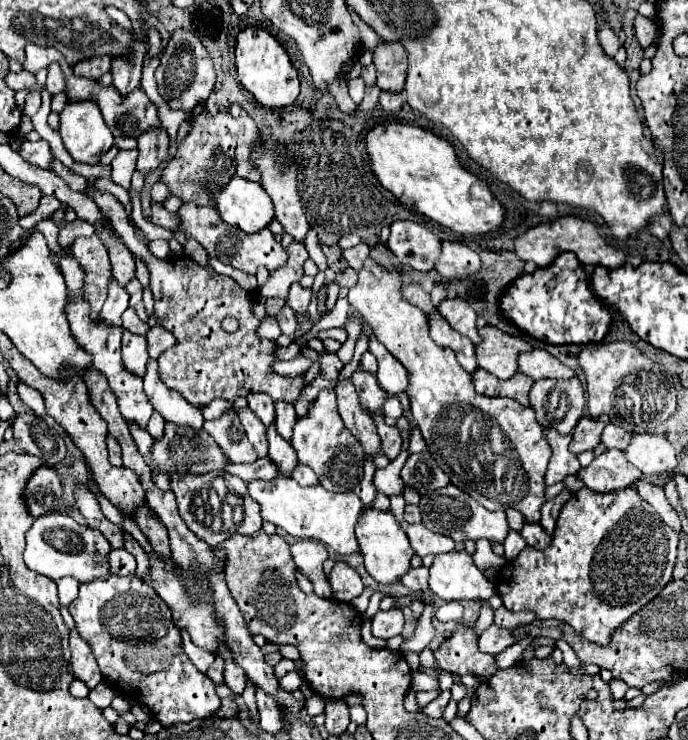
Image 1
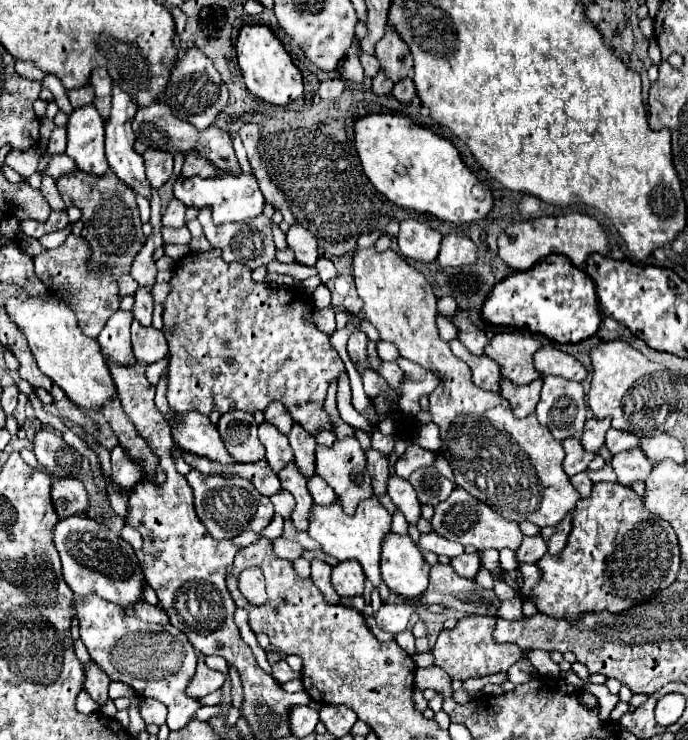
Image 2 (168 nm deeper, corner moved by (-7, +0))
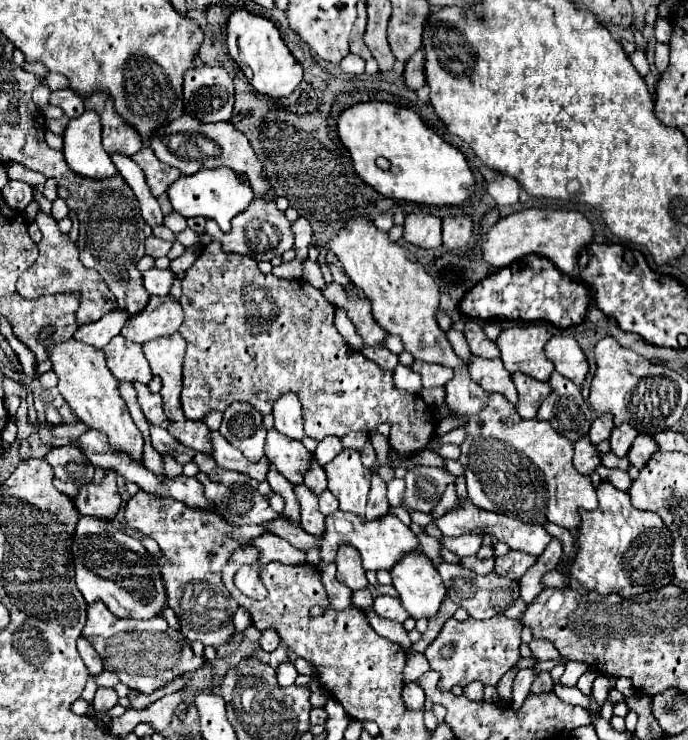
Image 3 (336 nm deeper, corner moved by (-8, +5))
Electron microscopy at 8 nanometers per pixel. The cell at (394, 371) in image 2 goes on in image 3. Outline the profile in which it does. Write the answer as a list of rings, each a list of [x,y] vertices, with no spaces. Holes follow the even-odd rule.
[[[397,365],[395,371],[393,371],[393,381],[395,381],[395,387],[399,389],[405,389],[409,393],[421,393],[423,385],[421,385],[421,377],[419,373],[415,373],[411,367],[405,367],[405,365]]]

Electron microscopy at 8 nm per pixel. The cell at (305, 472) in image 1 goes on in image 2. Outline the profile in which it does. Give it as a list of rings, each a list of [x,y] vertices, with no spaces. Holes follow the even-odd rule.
[[[314,474],[312,478],[308,478],[308,490],[310,490],[310,496],[314,498],[316,504],[330,504],[336,498],[334,490],[330,490],[330,486],[326,484],[326,480],[320,478],[318,474]]]

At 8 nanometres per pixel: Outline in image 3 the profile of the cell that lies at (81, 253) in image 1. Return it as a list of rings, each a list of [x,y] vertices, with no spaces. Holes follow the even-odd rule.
[[[39,211],[35,223],[39,225],[39,229],[43,233],[43,239],[39,241],[39,257],[31,265],[31,269],[27,269],[17,281],[19,295],[23,295],[25,299],[37,299],[37,297],[43,297],[43,295],[53,295],[53,293],[79,291],[79,293],[83,293],[81,295],[81,305],[79,305],[79,311],[77,311],[79,325],[99,321],[105,313],[113,311],[117,307],[117,301],[115,301],[113,293],[107,289],[103,277],[99,277],[99,273],[95,273],[95,269],[83,267],[83,263],[79,261],[77,245],[73,245],[69,241],[69,237],[59,231],[57,221],[51,215],[45,215],[43,211]]]

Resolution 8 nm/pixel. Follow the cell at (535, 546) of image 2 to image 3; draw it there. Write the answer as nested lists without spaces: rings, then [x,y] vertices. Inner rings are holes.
[[[509,551],[503,557],[495,559],[495,573],[499,573],[501,577],[519,581],[523,577],[523,573],[537,561],[537,557],[527,555],[527,553],[519,553],[519,551]]]

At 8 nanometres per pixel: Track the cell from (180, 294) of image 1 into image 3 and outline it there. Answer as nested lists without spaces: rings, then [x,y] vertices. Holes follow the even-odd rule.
[[[203,251],[191,269],[183,277],[181,305],[185,309],[185,321],[179,333],[187,341],[187,353],[183,363],[183,411],[191,421],[201,421],[211,411],[225,411],[233,401],[247,401],[263,415],[269,415],[273,403],[283,393],[297,393],[303,405],[305,435],[317,441],[337,435],[343,437],[349,431],[373,431],[379,423],[391,425],[389,443],[393,449],[411,457],[435,437],[435,419],[419,395],[395,389],[393,371],[381,369],[375,361],[367,359],[359,351],[351,351],[347,339],[335,329],[335,307],[323,297],[319,289],[307,281],[287,281],[275,275],[263,275],[257,261],[225,251]]]

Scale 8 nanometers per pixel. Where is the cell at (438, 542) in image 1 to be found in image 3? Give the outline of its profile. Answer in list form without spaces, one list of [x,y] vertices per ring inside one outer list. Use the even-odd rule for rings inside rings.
[[[461,535],[461,537],[455,537],[455,539],[443,537],[441,543],[443,543],[443,547],[457,553],[459,557],[469,557],[469,555],[475,555],[481,549],[483,537],[479,537],[479,535]]]

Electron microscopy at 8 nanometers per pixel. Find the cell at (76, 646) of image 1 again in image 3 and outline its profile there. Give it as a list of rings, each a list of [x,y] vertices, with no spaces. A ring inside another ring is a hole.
[[[99,687],[97,693],[95,693],[95,699],[93,699],[93,707],[95,707],[95,711],[109,711],[117,705],[117,699],[119,697],[117,697],[115,689]]]

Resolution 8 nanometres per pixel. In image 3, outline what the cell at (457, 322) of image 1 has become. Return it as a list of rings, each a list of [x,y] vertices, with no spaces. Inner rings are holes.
[[[469,321],[465,325],[465,339],[473,351],[473,355],[477,357],[483,357],[483,359],[495,359],[499,357],[499,347],[487,339],[487,335],[483,333],[483,329],[475,323],[475,321]]]

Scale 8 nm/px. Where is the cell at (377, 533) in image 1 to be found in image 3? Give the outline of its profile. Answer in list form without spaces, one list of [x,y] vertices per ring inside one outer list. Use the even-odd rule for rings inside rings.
[[[421,551],[407,553],[391,569],[391,577],[403,607],[413,619],[431,619],[439,613],[447,589],[435,565]]]

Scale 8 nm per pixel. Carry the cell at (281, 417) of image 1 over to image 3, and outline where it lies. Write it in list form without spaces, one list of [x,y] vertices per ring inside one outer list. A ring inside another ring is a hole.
[[[313,461],[309,473],[305,475],[305,485],[315,493],[315,495],[321,495],[325,489],[327,489],[327,477],[325,477],[325,471],[319,463]]]

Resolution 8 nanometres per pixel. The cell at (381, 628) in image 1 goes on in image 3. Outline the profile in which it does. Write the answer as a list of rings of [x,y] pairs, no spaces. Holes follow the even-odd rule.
[[[379,595],[375,601],[373,601],[373,607],[375,611],[385,617],[385,619],[391,619],[391,621],[397,621],[397,623],[403,623],[409,613],[403,609],[401,601],[397,597],[389,597],[389,595]]]

